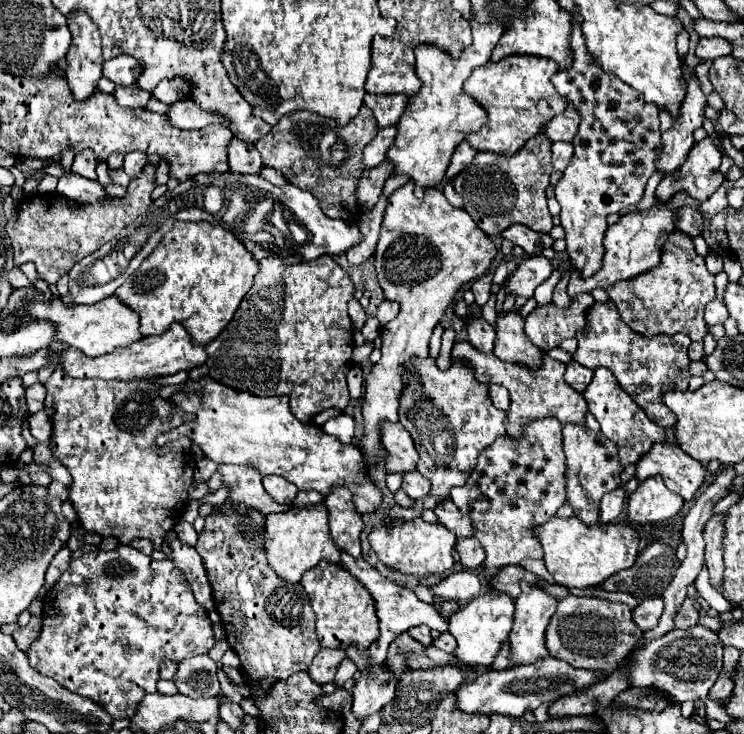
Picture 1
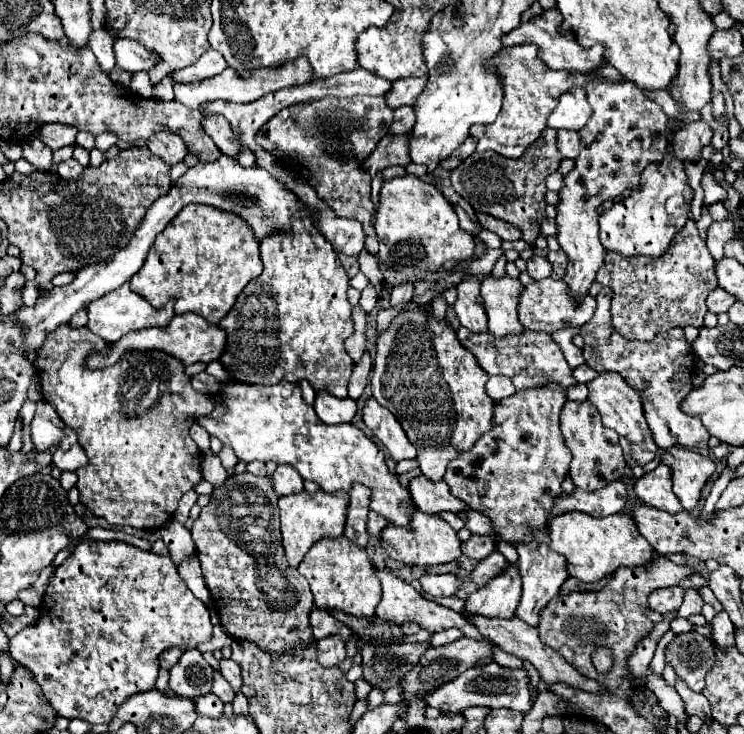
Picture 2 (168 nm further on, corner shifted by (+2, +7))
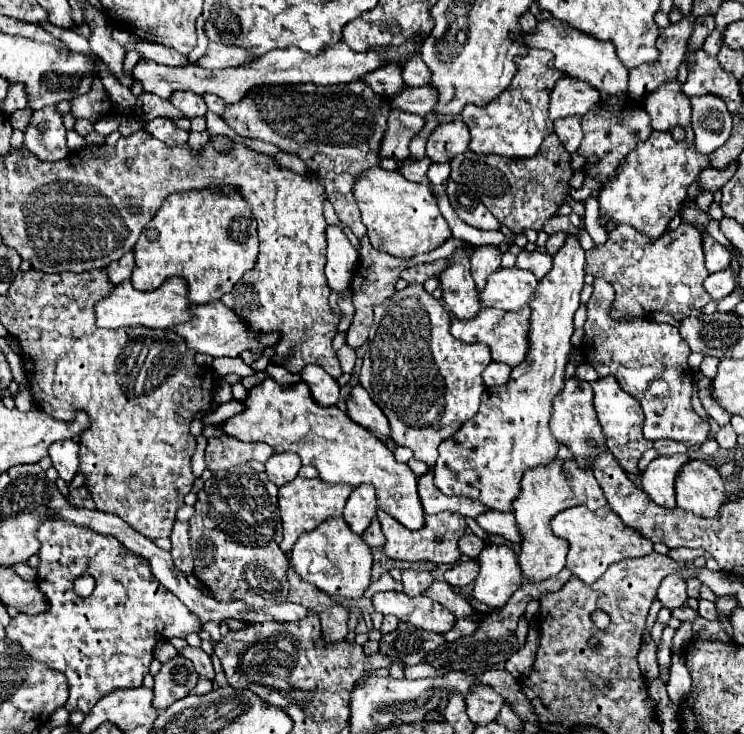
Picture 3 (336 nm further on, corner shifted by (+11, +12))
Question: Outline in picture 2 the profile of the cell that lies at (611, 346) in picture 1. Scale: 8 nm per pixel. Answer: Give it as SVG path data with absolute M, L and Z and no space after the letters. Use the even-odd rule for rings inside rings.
M609 287L601 289L601 293L595 297L595 301L597 301L595 315L591 317L589 323L585 323L581 327L581 337L585 341L585 345L583 345L585 363L595 371L617 371L633 389L639 391L639 395L643 399L643 409L645 409L649 429L653 431L653 439L659 445L659 449L667 449L673 445L681 445L681 447L689 447L689 449L707 449L707 441L711 435L707 433L703 423L697 417L689 417L687 413L683 413L679 409L679 403L693 389L691 377L693 377L693 367L695 367L695 355L693 355L691 345L685 341L683 329L681 327L669 329L667 333L659 333L653 341L629 341L629 339L621 337L611 325L611 295L613 293Z

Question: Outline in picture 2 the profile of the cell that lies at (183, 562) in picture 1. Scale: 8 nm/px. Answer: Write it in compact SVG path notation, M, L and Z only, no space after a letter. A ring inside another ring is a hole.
M169 519L159 529L159 533L161 533L161 539L167 545L169 555L175 565L181 565L187 557L195 555L195 545L193 545L191 533L177 519Z

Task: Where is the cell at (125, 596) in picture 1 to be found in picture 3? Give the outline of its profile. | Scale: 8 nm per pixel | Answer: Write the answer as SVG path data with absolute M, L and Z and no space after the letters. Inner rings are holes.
M48 518L36 530L36 538L40 540L36 584L48 598L50 610L36 616L18 614L8 624L6 638L14 644L20 644L34 660L40 660L66 674L70 684L66 708L70 712L82 710L86 714L108 692L142 686L142 678L148 674L148 666L152 662L152 650L160 640L170 640L174 636L184 638L186 634L200 630L196 616L152 576L150 564L142 556L128 552L128 548L124 548L124 544L120 544L114 536L100 536L98 532L92 532L92 528L80 528L62 518ZM82 574L90 574L96 580L96 588L88 598L80 598L72 590L74 580Z

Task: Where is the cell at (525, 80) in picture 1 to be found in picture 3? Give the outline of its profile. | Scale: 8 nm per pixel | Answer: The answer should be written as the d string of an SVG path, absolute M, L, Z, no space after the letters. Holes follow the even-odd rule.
M530 50L526 56L516 58L516 76L512 84L484 108L466 106L462 120L470 130L470 150L476 154L498 154L504 158L530 158L538 152L542 140L554 132L548 116L548 100L556 80L562 78L552 66L552 54L544 50Z

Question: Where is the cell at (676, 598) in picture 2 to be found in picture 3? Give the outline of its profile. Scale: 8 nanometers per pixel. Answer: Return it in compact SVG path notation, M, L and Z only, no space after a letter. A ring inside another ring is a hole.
M676 572L672 576L666 576L662 580L660 588L658 588L658 600L668 610L684 606L684 602L688 600L688 596L686 596L686 578L680 572Z

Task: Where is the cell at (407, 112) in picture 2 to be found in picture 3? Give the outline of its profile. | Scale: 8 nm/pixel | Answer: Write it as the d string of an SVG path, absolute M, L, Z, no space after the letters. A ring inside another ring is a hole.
M430 84L420 88L406 88L392 98L392 106L418 116L428 116L436 106L436 88L432 88Z

